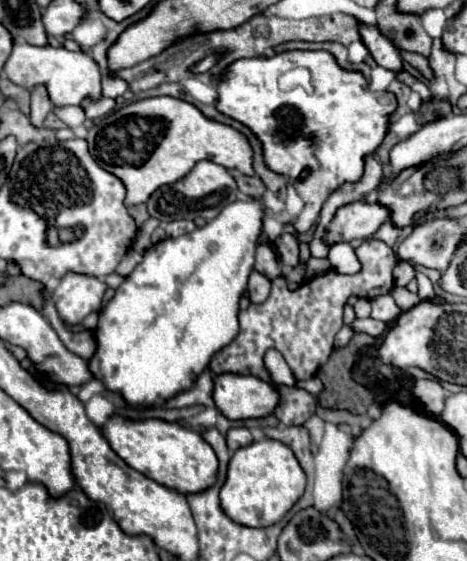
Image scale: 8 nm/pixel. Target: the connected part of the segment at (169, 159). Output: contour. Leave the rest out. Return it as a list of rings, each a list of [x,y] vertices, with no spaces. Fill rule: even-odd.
[[[151,97],[151,99],[141,99],[135,101],[127,107],[121,107],[119,111],[115,111],[113,115],[107,117],[105,125],[113,125],[121,119],[147,119],[151,121],[151,125],[157,125],[153,131],[157,133],[157,141],[149,153],[149,157],[145,157],[139,165],[129,165],[129,163],[117,163],[117,149],[113,147],[115,137],[111,137],[111,133],[101,131],[99,123],[97,129],[89,131],[87,143],[89,143],[89,153],[91,157],[109,173],[113,173],[115,177],[121,179],[121,183],[127,189],[125,195],[125,207],[133,207],[133,205],[141,205],[149,199],[149,195],[167,183],[175,183],[181,177],[185,177],[193,165],[201,159],[211,159],[217,165],[223,165],[227,169],[239,167],[245,175],[255,175],[253,167],[251,167],[251,147],[247,143],[247,139],[235,131],[229,125],[221,125],[217,121],[207,119],[195,105],[181,101],[181,99],[173,99],[173,97]]]

